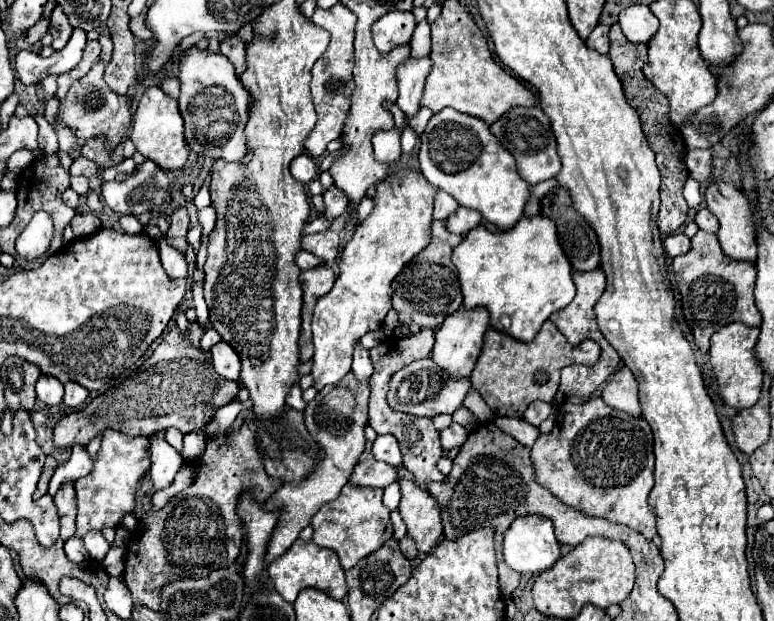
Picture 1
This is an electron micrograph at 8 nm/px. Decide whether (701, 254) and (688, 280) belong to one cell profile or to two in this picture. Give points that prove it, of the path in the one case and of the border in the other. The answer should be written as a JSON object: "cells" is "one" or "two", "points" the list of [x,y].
{"cells":"one","points":[[696,266]]}

